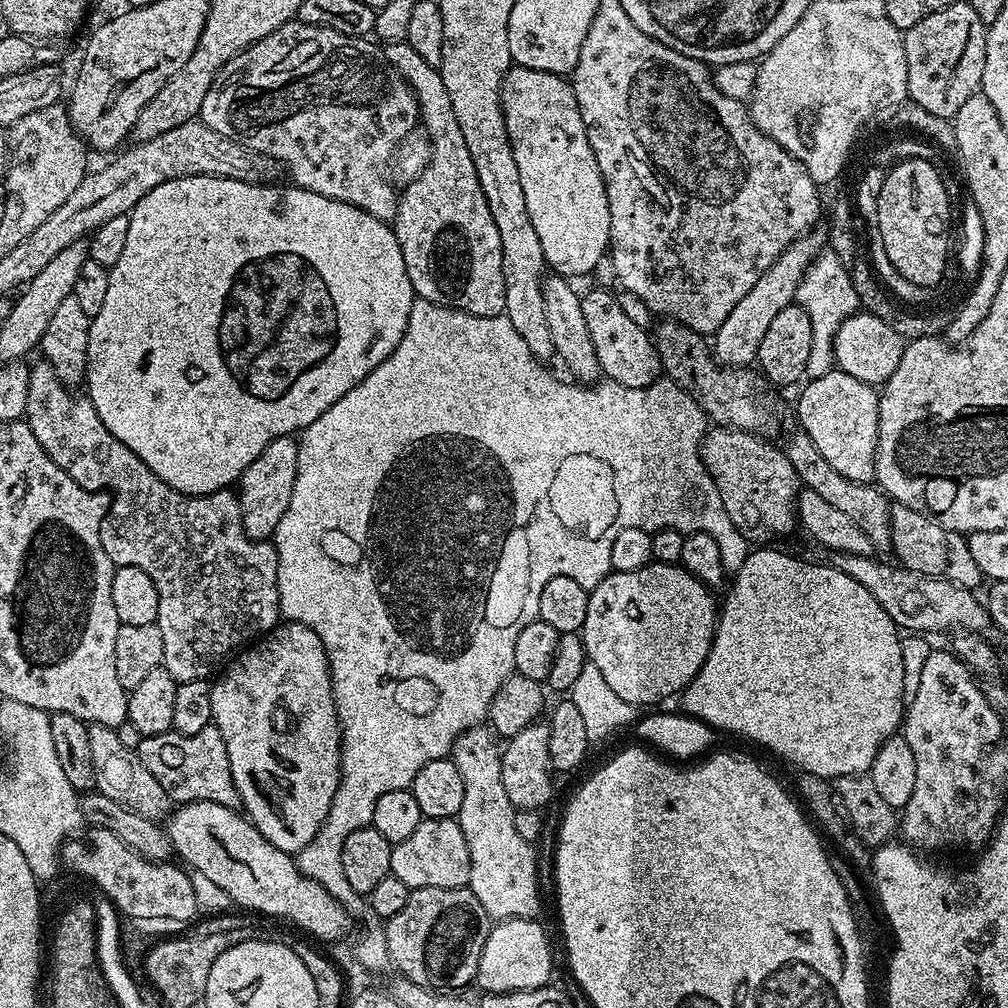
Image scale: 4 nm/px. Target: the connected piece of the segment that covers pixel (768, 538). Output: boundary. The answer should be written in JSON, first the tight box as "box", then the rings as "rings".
{"box":[700,426,802,546],"rings":[[[717,426],[705,431],[704,441],[700,443],[700,461],[706,466],[714,486],[718,486],[718,495],[722,498],[722,506],[726,506],[726,514],[730,514],[730,522],[738,526],[738,534],[756,546],[767,545],[775,541],[772,540],[775,536],[788,536],[798,528],[796,498],[800,495],[802,485],[783,447],[775,448],[770,443],[761,435]]]}

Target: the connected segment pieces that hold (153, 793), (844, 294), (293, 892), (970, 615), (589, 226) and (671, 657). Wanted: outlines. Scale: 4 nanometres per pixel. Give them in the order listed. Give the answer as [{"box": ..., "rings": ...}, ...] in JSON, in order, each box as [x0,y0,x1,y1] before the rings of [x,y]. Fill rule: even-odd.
[{"box":[88,724,170,821],"rings":[[[90,724],[88,729],[90,755],[94,761],[95,791],[106,794],[106,798],[114,798],[118,806],[126,806],[126,810],[134,810],[134,814],[142,814],[142,818],[163,821],[169,815],[170,801],[162,786],[158,786],[158,778],[154,778],[154,774],[142,766],[140,757],[133,748],[124,745],[116,729],[101,724]]]},{"box":[795,250,861,379],"rings":[[[831,250],[821,251],[806,270],[802,282],[796,291],[795,303],[810,314],[810,322],[814,326],[814,344],[810,348],[806,374],[809,379],[821,377],[833,369],[835,352],[833,343],[838,330],[846,318],[861,311],[858,294],[854,292],[849,265],[843,264]]]},{"box":[166,800,354,940],"rings":[[[205,800],[181,804],[167,817],[166,831],[175,855],[181,856],[197,877],[205,876],[214,887],[221,888],[240,907],[237,909],[289,920],[294,927],[309,932],[304,934],[320,940],[340,940],[354,924],[347,908],[317,880],[302,875],[299,863],[289,853],[266,842],[247,815],[237,809]]]},{"box":[830,552,989,634],"rings":[[[833,552],[830,563],[833,568],[842,570],[842,574],[850,574],[854,582],[866,586],[866,590],[874,594],[878,606],[882,606],[882,610],[890,614],[897,628],[908,634],[951,633],[953,630],[984,634],[989,631],[988,610],[981,597],[976,597],[977,593],[973,589],[958,586],[953,580],[939,580],[933,576],[918,574],[896,562],[883,564],[876,559],[872,556]]]},{"box":[500,66,610,278],"rings":[[[513,66],[504,76],[500,101],[506,134],[510,138],[510,150],[514,150],[514,162],[518,162],[518,174],[522,177],[526,210],[530,214],[530,222],[534,222],[538,242],[542,242],[545,265],[555,275],[565,278],[595,273],[598,262],[608,250],[610,206],[594,150],[590,150],[590,138],[586,138],[586,126],[582,122],[571,83],[565,77],[549,72]]]},{"box":[582,562,718,706],"rings":[[[655,562],[646,565],[642,570],[630,570],[629,572],[609,572],[598,582],[596,588],[588,593],[588,605],[586,606],[586,622],[582,629],[584,637],[584,649],[588,655],[589,661],[598,666],[598,671],[602,673],[602,678],[614,689],[625,702],[630,702],[637,706],[643,704],[658,704],[660,706],[663,700],[668,700],[672,695],[683,693],[684,688],[702,670],[702,662],[706,662],[706,654],[710,654],[712,639],[716,633],[716,621],[718,619],[718,600],[715,600],[713,589],[704,584],[694,574],[687,572],[680,564],[657,564]]]}]

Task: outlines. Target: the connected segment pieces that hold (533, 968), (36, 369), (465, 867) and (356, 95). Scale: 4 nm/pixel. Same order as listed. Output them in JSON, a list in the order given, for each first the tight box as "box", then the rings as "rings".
[{"box":[474,918,552,993],"rings":[[[536,918],[502,920],[489,927],[474,981],[481,993],[525,992],[545,987],[551,981],[548,979],[552,976],[552,944],[538,921]]]},{"box":[24,362,281,684],"rings":[[[47,362],[39,363],[36,365],[33,363],[30,368],[30,395],[26,398],[26,410],[24,411],[30,430],[34,430],[34,438],[38,438],[38,442],[42,442],[42,450],[46,450],[46,454],[50,454],[54,463],[62,470],[66,470],[66,474],[70,474],[70,478],[74,478],[74,482],[78,482],[78,486],[82,486],[87,492],[107,492],[111,495],[112,504],[108,508],[100,527],[102,550],[106,550],[113,565],[138,566],[138,570],[146,570],[146,574],[150,574],[150,578],[154,582],[154,590],[158,590],[158,618],[155,623],[158,630],[162,630],[163,668],[176,679],[177,684],[191,680],[208,680],[233,653],[243,649],[249,642],[263,637],[281,623],[280,595],[278,594],[278,554],[275,543],[268,540],[251,540],[248,537],[242,526],[240,498],[235,491],[223,488],[205,496],[187,496],[185,492],[174,490],[166,482],[162,482],[162,478],[158,478],[158,474],[154,474],[154,470],[150,470],[150,466],[146,466],[146,462],[142,462],[142,458],[138,458],[138,454],[134,454],[134,450],[130,450],[125,444],[118,442],[118,438],[114,438],[114,434],[110,434],[110,430],[106,430],[102,418],[98,418],[98,410],[94,410],[87,395],[75,396],[72,393],[75,391],[69,385],[61,382],[58,374],[54,374],[54,370]]]},{"box":[390,819,470,888],"rings":[[[459,819],[420,821],[418,830],[406,838],[406,842],[398,842],[392,846],[390,854],[390,875],[406,882],[408,888],[466,888],[470,878],[470,850],[466,846],[466,838],[460,829]]]},{"box":[198,18,420,221],"rings":[[[293,18],[287,24],[278,26],[278,30],[266,34],[266,38],[254,42],[246,50],[242,50],[237,56],[230,58],[230,62],[226,62],[226,66],[222,66],[222,70],[214,78],[210,90],[206,90],[206,98],[202,98],[198,119],[206,126],[210,126],[210,130],[218,130],[218,134],[222,134],[222,138],[230,138],[258,154],[269,156],[271,160],[276,161],[277,165],[282,166],[283,171],[285,168],[292,175],[291,183],[295,187],[305,188],[307,192],[314,194],[322,194],[331,200],[346,202],[350,206],[358,206],[362,210],[366,210],[366,214],[379,220],[395,221],[398,192],[390,179],[390,161],[396,152],[398,142],[402,142],[402,138],[406,138],[406,134],[410,134],[417,127],[420,105],[416,103],[412,88],[389,66],[387,60],[384,59],[383,51],[375,46],[377,47],[371,39],[338,34],[338,30],[301,24],[299,19]]]}]

